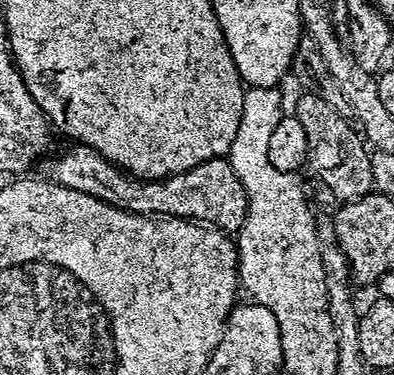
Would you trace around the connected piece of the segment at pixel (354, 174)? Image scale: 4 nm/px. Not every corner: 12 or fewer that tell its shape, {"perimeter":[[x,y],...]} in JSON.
{"perimeter":[[303,94],[293,114],[307,164],[339,199],[375,188],[372,153],[348,117]]}

